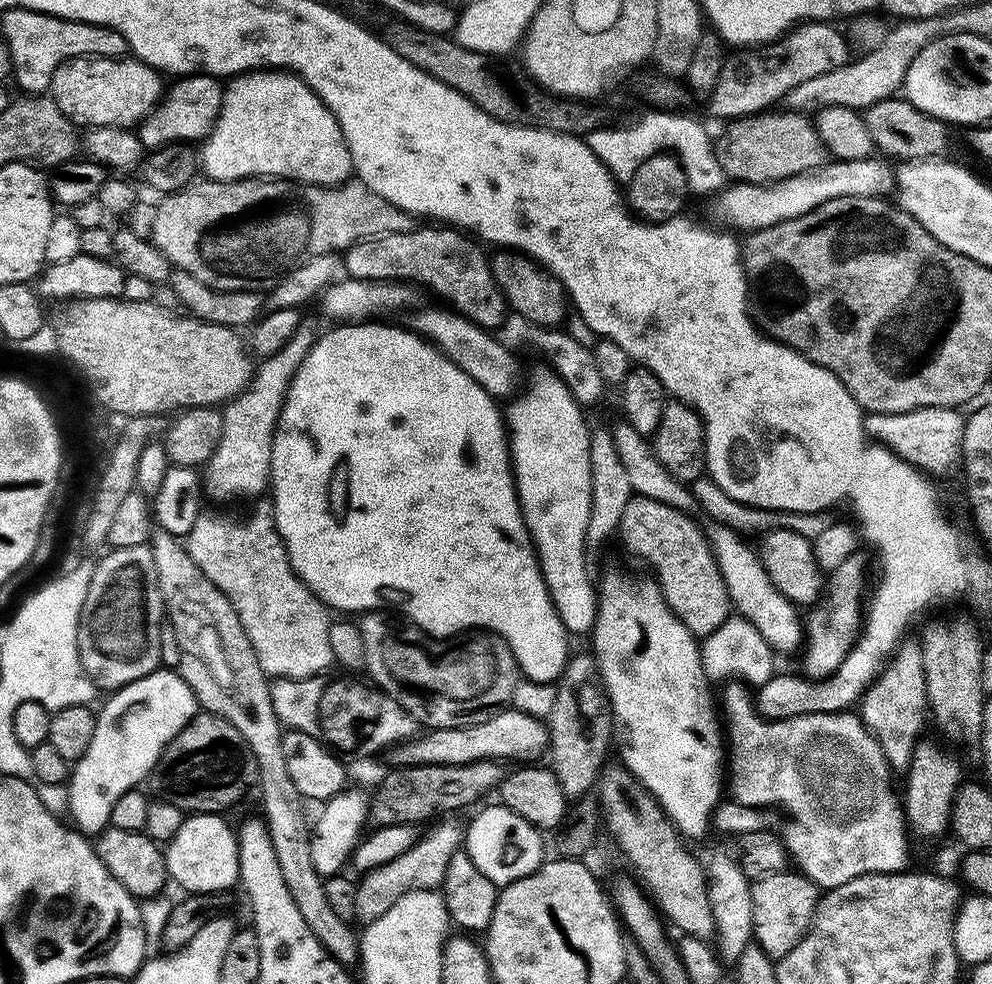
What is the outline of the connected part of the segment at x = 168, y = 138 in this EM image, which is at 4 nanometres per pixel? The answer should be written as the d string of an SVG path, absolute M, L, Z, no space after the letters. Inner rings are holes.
M182 76L163 93L162 99L138 125L138 135L146 150L165 148L168 144L203 142L208 139L220 117L225 85L215 76Z

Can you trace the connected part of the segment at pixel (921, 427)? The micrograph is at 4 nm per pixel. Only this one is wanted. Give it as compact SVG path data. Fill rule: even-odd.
M915 408L902 414L873 412L864 416L864 431L873 441L883 444L896 456L901 456L906 463L920 468L921 471L927 472L931 477L937 478L936 476L942 475L954 460L953 454L948 452L948 447L955 440L957 443L958 433L962 428L961 417L958 418L956 415L957 413L951 408Z

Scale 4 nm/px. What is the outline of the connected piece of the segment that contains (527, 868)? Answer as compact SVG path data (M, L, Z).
M493 802L489 808L483 808L481 807L481 812L466 824L466 851L474 866L478 866L478 870L486 874L492 884L512 884L515 880L526 878L545 863L544 844L540 841L541 833L537 829L499 802Z

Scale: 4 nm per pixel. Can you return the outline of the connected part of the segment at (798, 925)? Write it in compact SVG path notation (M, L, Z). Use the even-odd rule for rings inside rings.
M796 870L775 872L755 881L752 884L752 935L755 943L774 962L790 954L812 927L820 898L816 885Z

